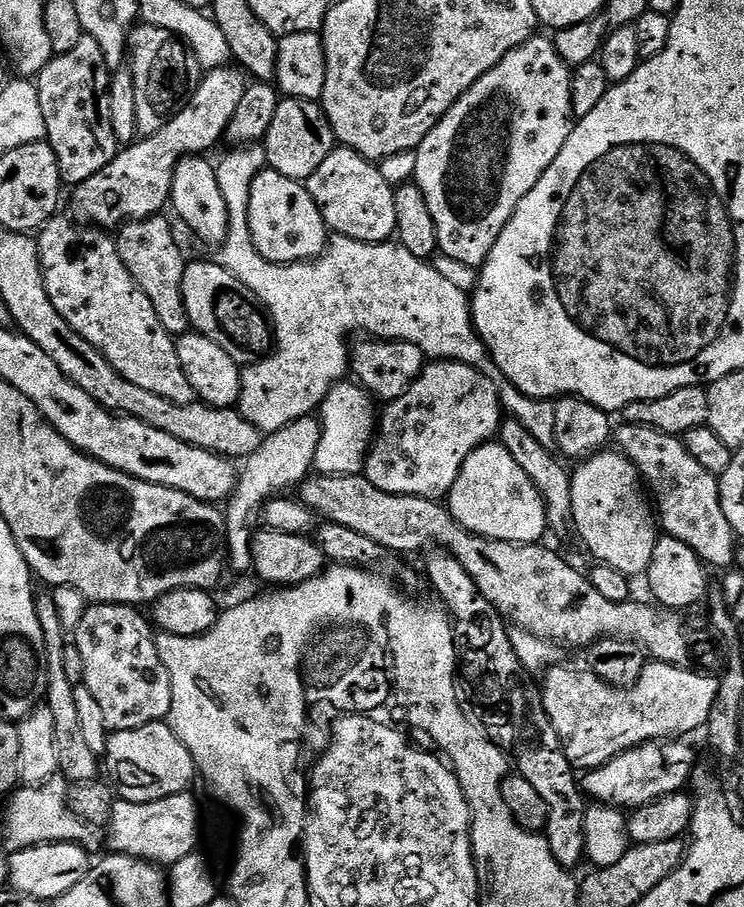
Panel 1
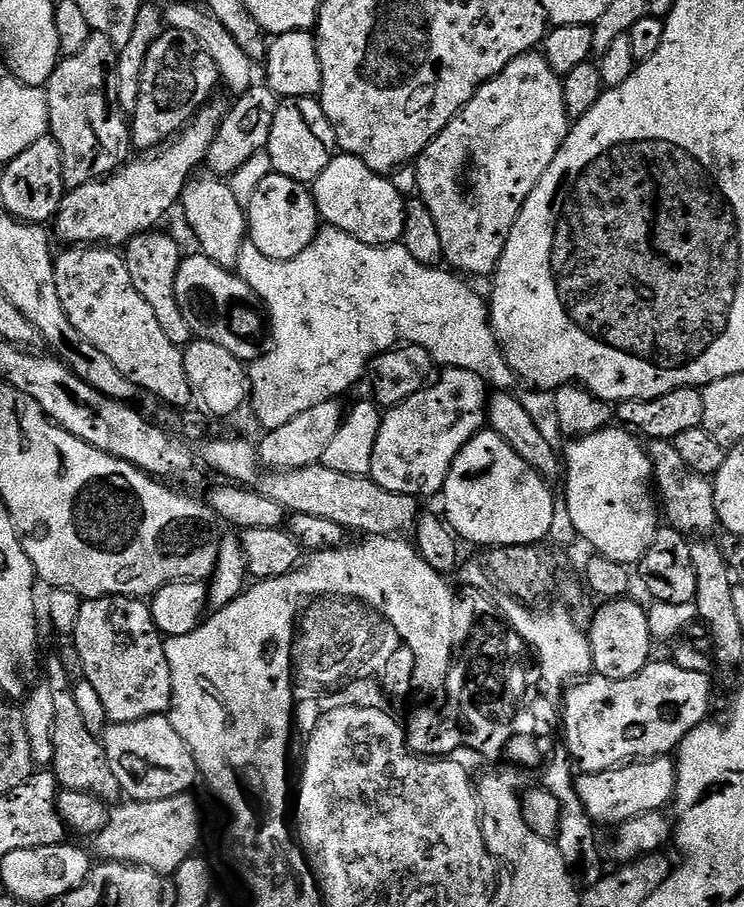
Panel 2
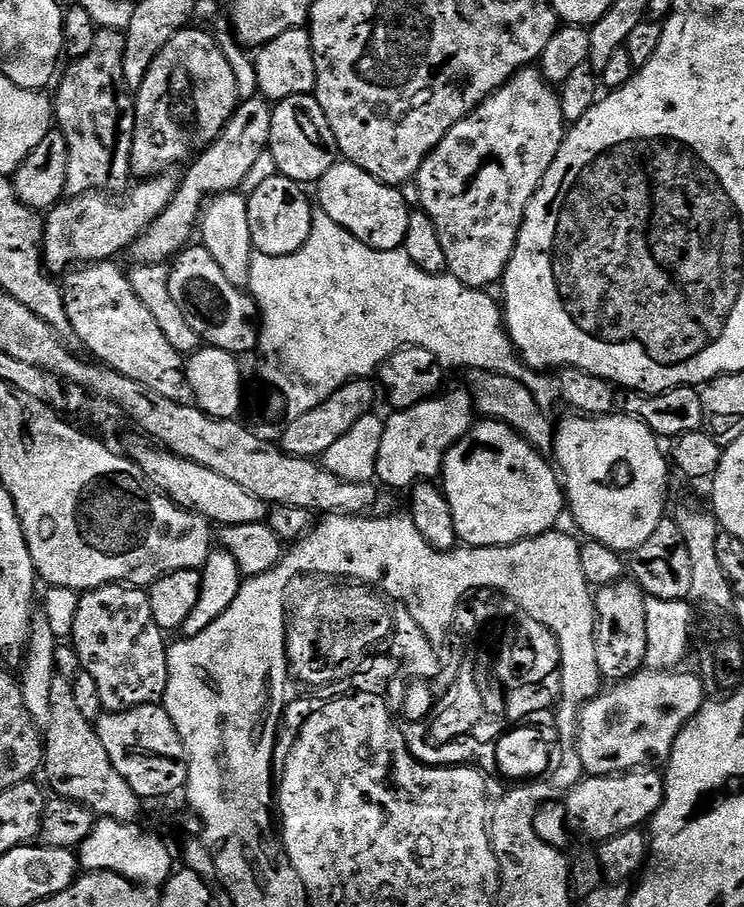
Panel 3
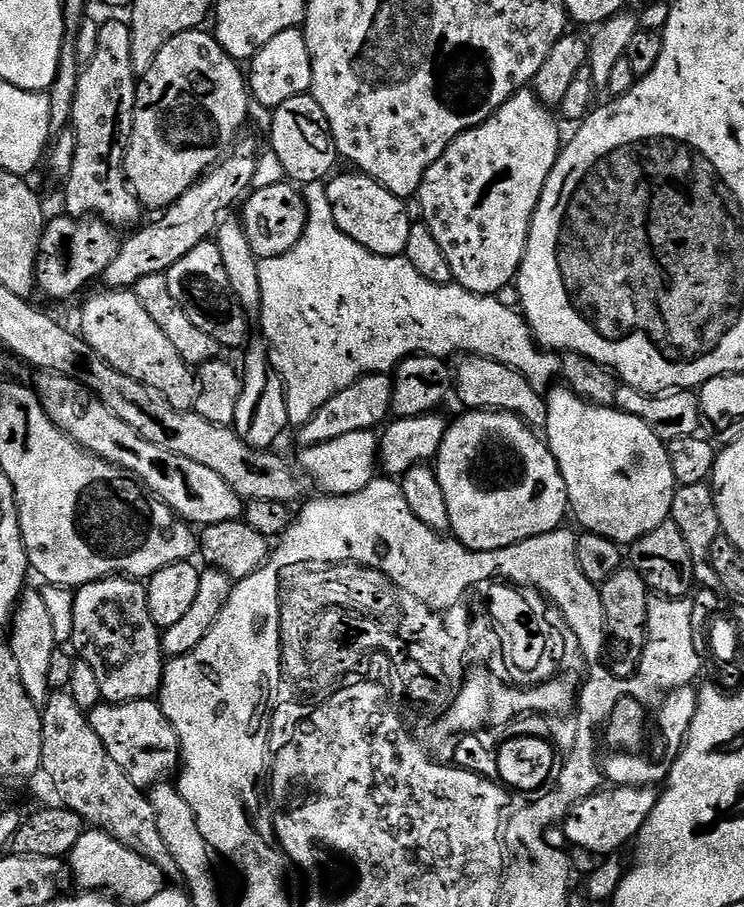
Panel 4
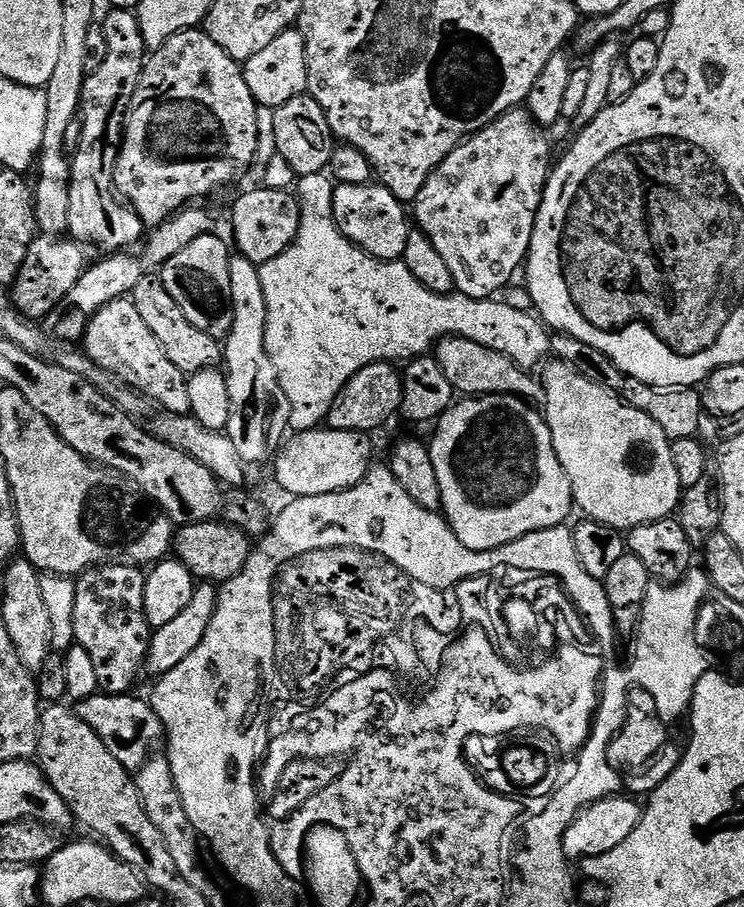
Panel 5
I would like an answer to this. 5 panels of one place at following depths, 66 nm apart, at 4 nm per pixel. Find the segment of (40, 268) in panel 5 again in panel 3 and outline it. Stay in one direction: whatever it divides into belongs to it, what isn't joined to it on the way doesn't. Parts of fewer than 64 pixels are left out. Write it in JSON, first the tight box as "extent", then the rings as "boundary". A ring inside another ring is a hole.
{"extent":[43,174,177,274],"boundary":[[[161,174],[133,183],[123,194],[105,194],[97,190],[61,200],[43,217],[45,269],[52,274],[64,274],[77,266],[108,262],[119,252],[127,253],[154,218],[170,206],[177,187],[177,177]]]}

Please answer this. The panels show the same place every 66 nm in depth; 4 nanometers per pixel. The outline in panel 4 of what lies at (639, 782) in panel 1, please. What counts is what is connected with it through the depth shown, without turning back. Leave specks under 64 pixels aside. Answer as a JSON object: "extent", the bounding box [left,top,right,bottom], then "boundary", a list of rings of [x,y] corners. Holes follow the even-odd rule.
{"extent":[562,786,659,856],"boundary":[[[615,786],[599,789],[584,800],[575,803],[565,815],[562,827],[567,843],[576,847],[605,856],[615,853],[628,841],[633,841],[639,835],[646,818],[659,800],[659,793],[653,788]]]}

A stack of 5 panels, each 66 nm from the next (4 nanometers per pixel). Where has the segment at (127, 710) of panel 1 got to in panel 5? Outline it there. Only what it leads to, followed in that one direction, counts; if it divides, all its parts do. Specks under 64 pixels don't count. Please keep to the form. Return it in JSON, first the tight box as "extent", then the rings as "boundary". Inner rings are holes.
{"extent":[75,564,154,695],"boundary":[[[102,564],[75,577],[75,643],[90,656],[103,695],[131,693],[140,672],[142,676],[145,671],[154,631],[144,613],[145,579],[145,573],[130,564]]]}

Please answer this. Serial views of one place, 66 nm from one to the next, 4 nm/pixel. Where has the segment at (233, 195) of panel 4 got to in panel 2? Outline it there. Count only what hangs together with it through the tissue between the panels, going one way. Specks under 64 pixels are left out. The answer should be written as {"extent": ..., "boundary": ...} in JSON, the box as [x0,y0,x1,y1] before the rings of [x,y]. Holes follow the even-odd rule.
{"extent":[207,82,281,178],"boundary":[[[264,82],[253,83],[246,94],[235,97],[208,151],[207,171],[213,176],[230,178],[235,172],[247,169],[256,152],[263,153],[268,147],[270,126],[274,126],[274,114],[278,114],[280,102],[281,97],[276,96]]]}

